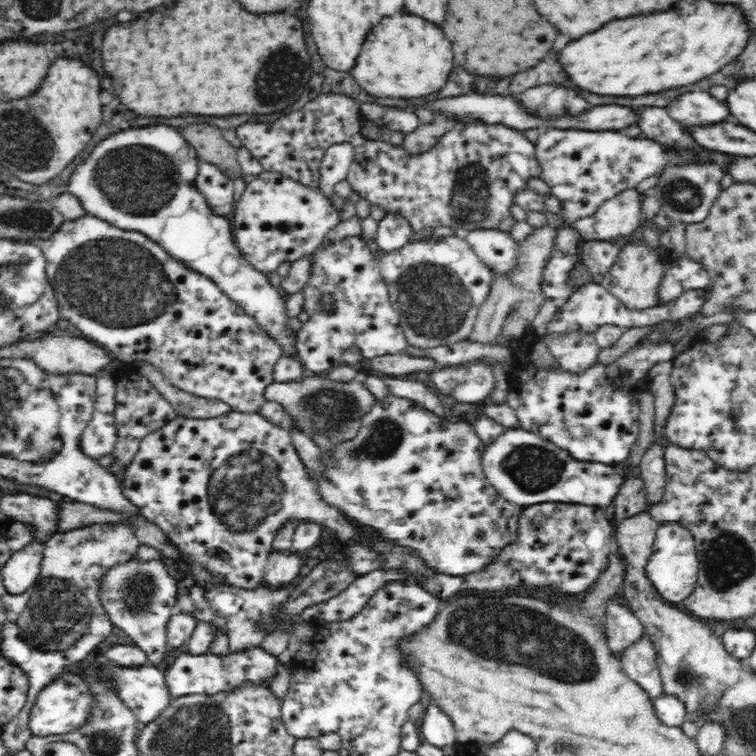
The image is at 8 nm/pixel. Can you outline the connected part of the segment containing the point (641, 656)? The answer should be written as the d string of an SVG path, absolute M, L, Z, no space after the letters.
M646 636L641 642L636 642L636 645L624 649L621 663L624 672L638 684L652 704L664 695L655 651Z

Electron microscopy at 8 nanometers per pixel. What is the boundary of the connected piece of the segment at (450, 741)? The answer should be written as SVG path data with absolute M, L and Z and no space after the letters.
M433 703L426 707L420 734L424 741L436 748L445 749L458 744L456 729L450 717Z

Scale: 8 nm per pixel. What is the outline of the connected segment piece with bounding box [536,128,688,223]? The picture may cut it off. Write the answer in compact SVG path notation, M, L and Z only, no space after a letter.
M576 128L543 129L536 142L536 152L544 170L540 178L550 186L551 194L564 201L562 218L570 223L596 212L607 198L634 189L641 180L660 170L662 164L688 160L688 157L666 155L655 142L630 138L622 131Z

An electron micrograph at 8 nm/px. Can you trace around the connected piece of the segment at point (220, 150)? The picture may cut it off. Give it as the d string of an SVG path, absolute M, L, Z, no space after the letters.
M182 128L180 134L190 142L197 159L214 164L224 171L231 179L244 176L237 160L238 149L233 147L226 138L214 128Z

